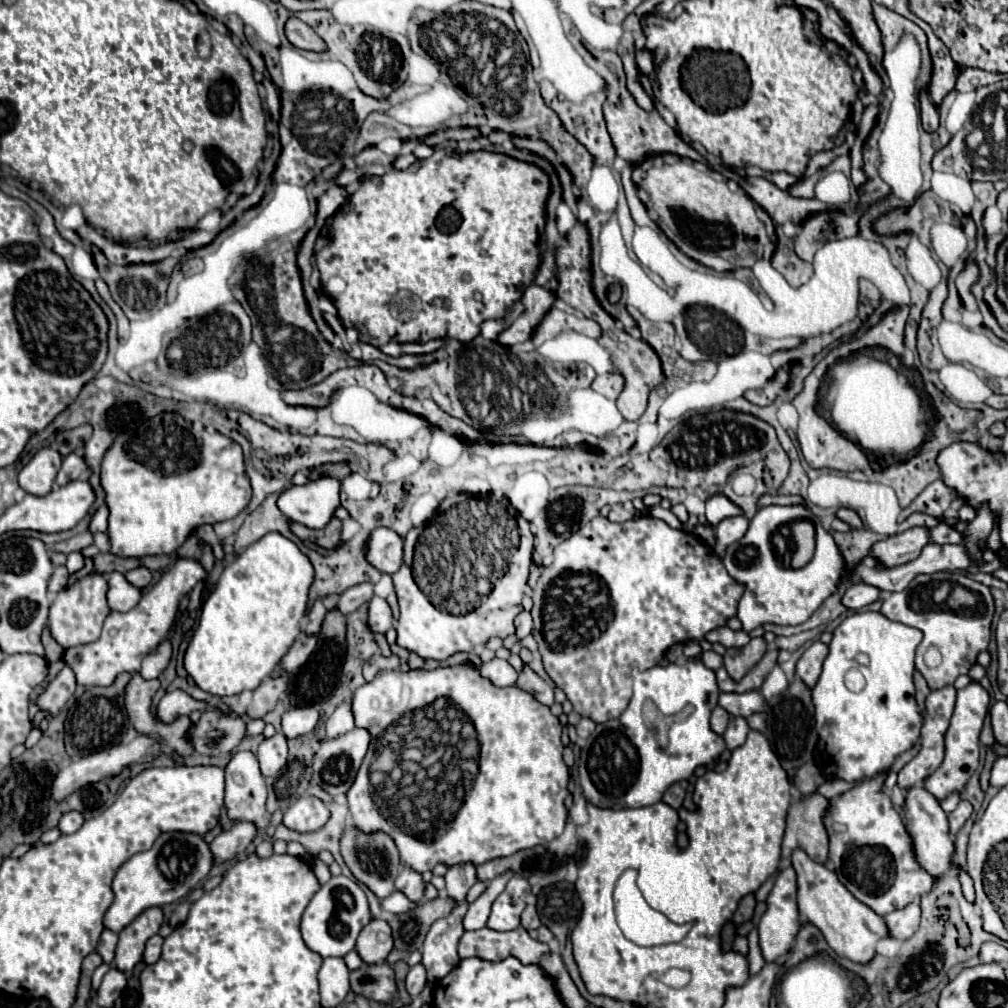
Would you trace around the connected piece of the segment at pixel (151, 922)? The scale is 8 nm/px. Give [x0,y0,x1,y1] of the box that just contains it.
[114,908,164,972]

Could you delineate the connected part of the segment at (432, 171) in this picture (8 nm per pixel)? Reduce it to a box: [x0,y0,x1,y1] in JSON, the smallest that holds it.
[316,152,550,346]

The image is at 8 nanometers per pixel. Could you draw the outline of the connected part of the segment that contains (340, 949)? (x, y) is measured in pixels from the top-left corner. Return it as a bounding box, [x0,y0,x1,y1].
[302,876,372,958]

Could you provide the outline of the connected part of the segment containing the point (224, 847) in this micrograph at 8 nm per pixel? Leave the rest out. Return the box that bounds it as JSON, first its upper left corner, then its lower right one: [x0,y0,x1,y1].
[210,820,258,864]

